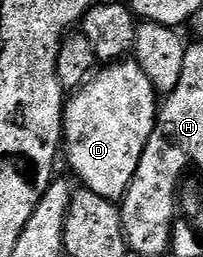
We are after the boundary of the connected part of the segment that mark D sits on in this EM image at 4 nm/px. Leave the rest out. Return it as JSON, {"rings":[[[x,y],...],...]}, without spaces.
{"rings":[[[127,57],[95,70],[71,95],[74,96],[71,99],[69,96],[62,116],[64,159],[70,162],[71,169],[82,178],[81,186],[85,190],[111,201],[121,200],[140,165],[140,157],[158,120],[159,92],[155,91],[142,66],[133,58]]]}

